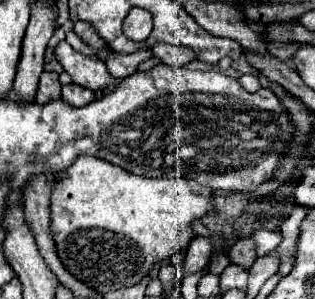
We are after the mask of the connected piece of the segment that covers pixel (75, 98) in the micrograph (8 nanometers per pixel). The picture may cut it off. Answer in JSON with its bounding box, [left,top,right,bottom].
[62,83,94,105]

